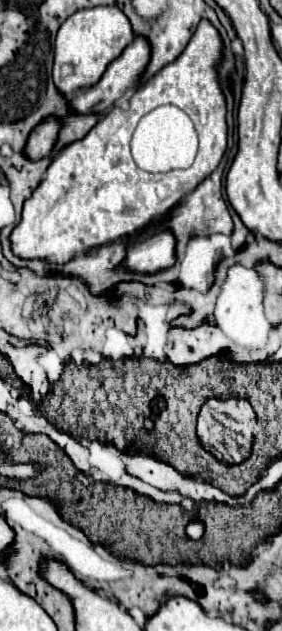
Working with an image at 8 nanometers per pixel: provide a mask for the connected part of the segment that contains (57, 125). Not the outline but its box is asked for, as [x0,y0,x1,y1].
[25,118,61,162]

